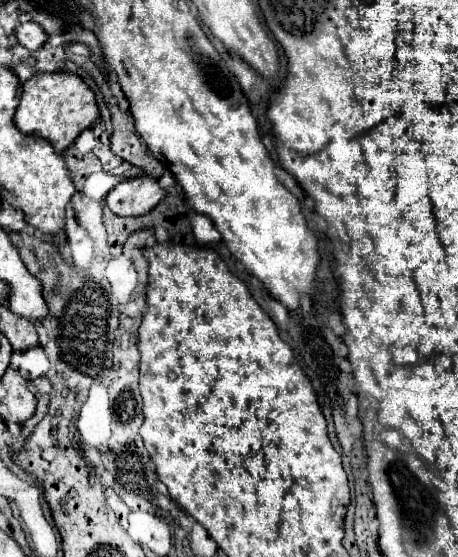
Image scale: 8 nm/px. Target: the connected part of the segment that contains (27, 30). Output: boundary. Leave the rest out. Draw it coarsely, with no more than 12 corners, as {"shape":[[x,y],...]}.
{"shape":[[36,22],[16,28],[16,38],[28,50],[48,42],[48,34]]}

